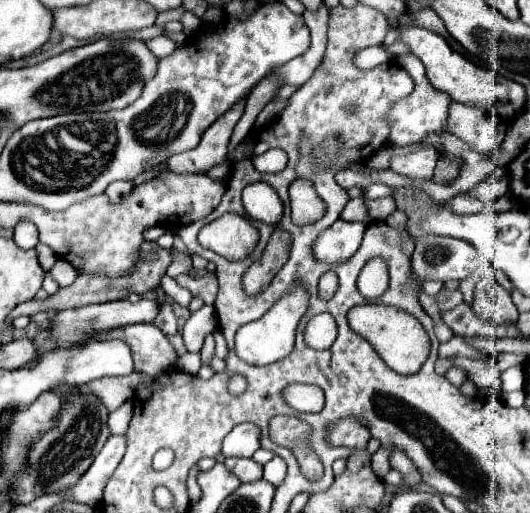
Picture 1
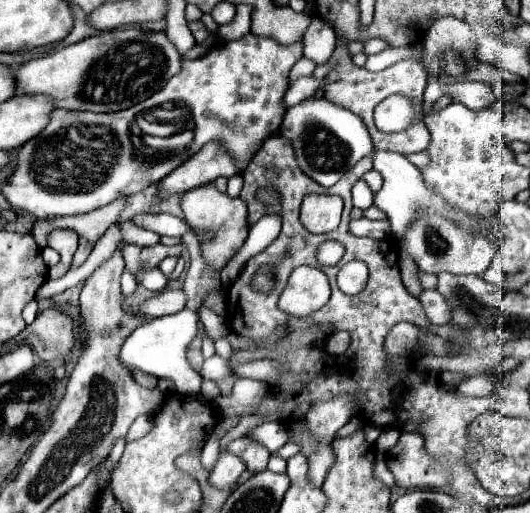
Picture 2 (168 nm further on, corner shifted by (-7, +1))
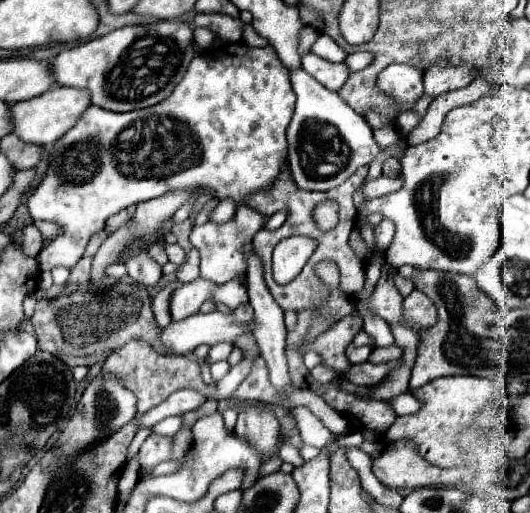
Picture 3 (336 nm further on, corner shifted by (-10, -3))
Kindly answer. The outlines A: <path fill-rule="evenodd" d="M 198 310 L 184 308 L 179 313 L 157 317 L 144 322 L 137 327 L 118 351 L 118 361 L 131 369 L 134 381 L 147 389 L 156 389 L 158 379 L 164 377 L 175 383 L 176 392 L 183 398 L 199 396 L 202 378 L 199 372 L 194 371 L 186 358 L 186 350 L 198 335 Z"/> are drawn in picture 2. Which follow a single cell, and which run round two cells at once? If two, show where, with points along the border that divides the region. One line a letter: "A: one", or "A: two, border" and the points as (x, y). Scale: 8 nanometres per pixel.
A: two, border (132, 372), (138, 369), (158, 378)

